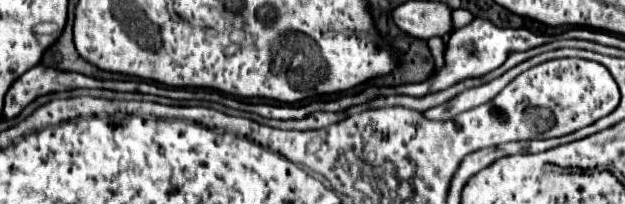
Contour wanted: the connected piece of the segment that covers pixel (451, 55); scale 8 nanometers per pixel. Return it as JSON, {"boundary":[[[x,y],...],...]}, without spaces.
{"boundary":[[[474,18],[474,22],[470,22],[468,26],[452,32],[450,36],[450,42],[448,42],[448,50],[444,54],[444,68],[440,72],[436,72],[434,76],[430,76],[428,80],[420,82],[420,84],[404,84],[404,86],[396,86],[396,88],[366,88],[364,92],[360,94],[354,94],[354,96],[348,96],[348,102],[350,102],[350,108],[352,106],[358,106],[358,104],[364,104],[364,102],[370,102],[372,98],[378,98],[378,96],[390,96],[390,94],[406,94],[406,96],[426,96],[430,92],[440,92],[440,90],[446,90],[466,78],[478,78],[478,76],[484,76],[492,70],[496,70],[498,66],[502,66],[506,62],[506,58],[512,54],[512,52],[524,52],[524,50],[530,50],[534,46],[540,46],[544,42],[552,42],[556,39],[556,36],[545,34],[534,34],[526,28],[498,28],[494,26],[492,22],[484,20],[484,18]]]}

